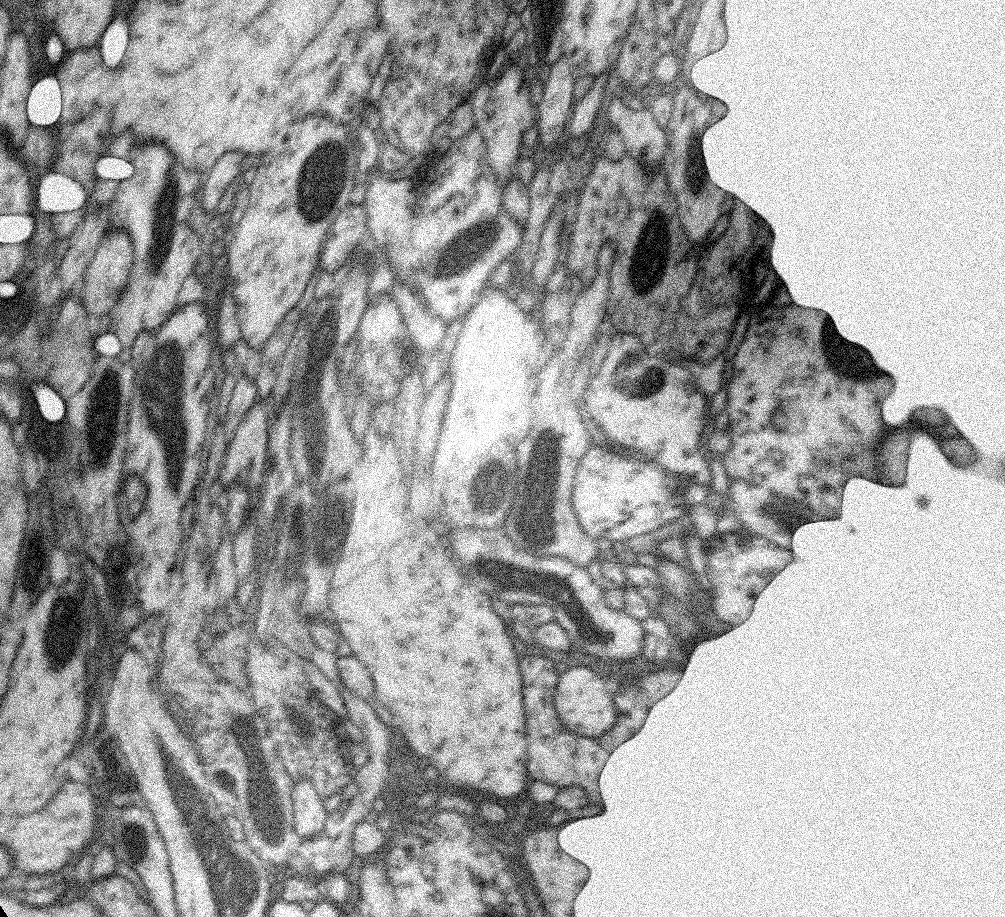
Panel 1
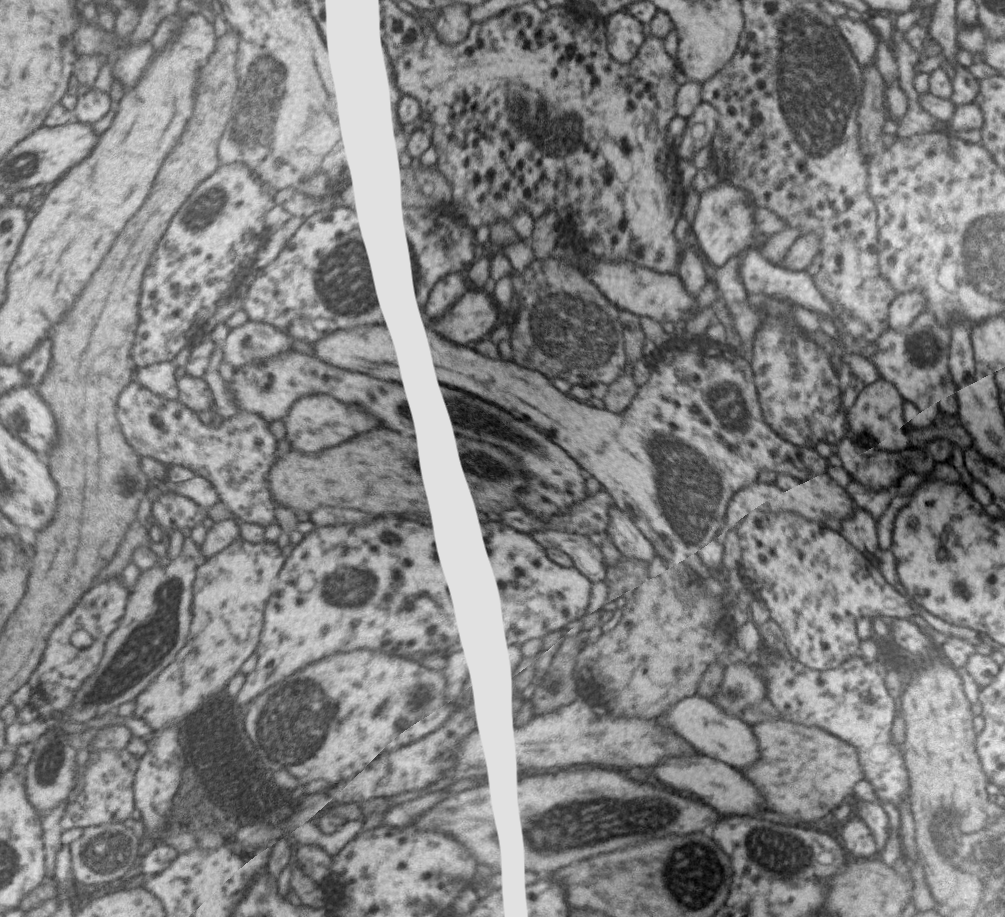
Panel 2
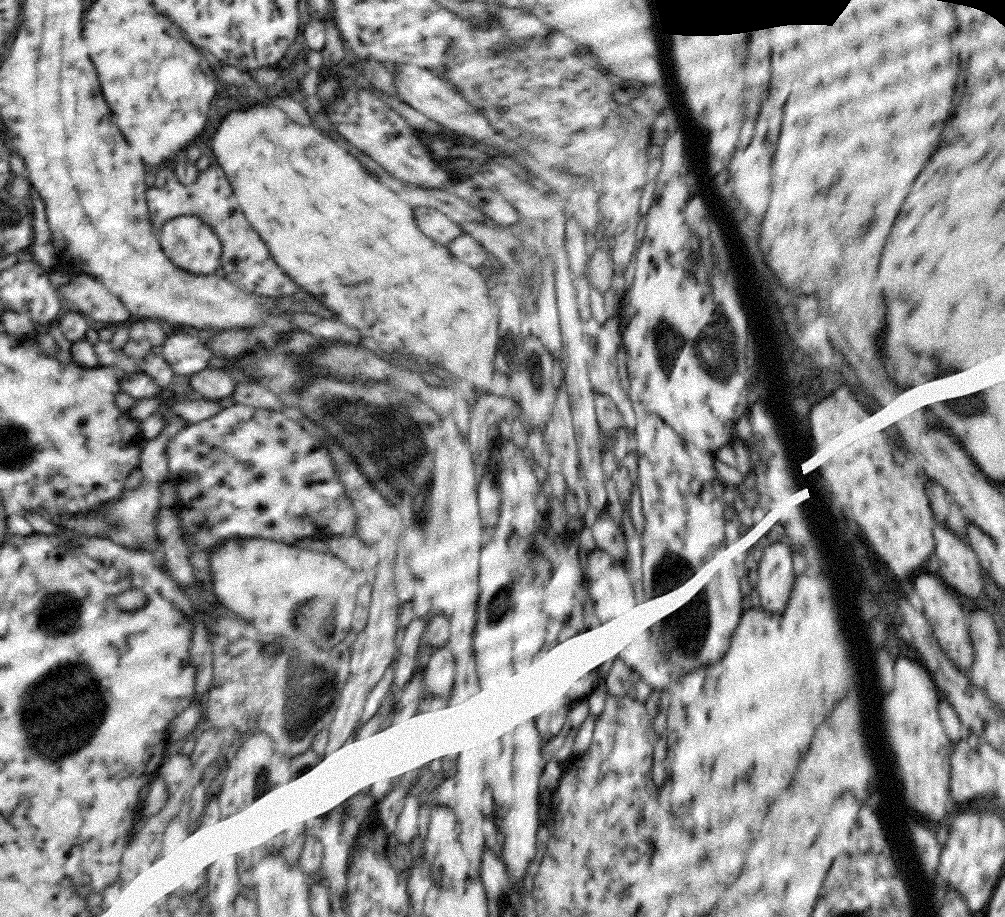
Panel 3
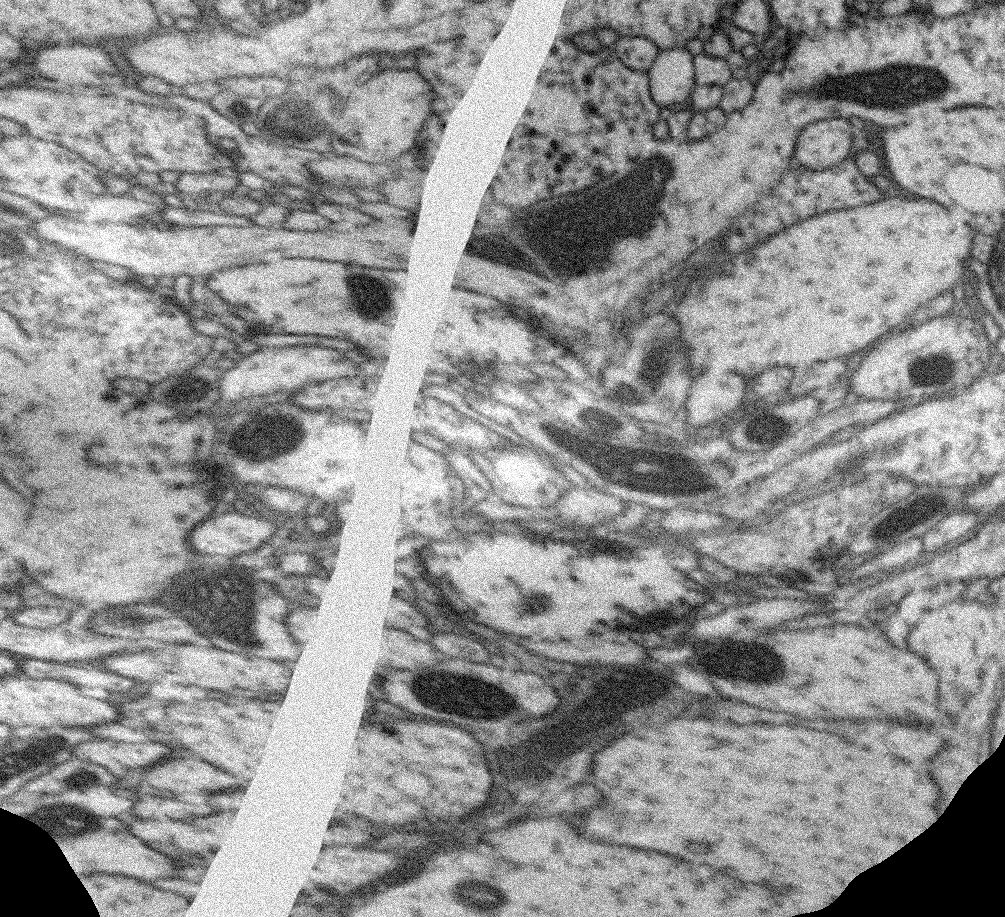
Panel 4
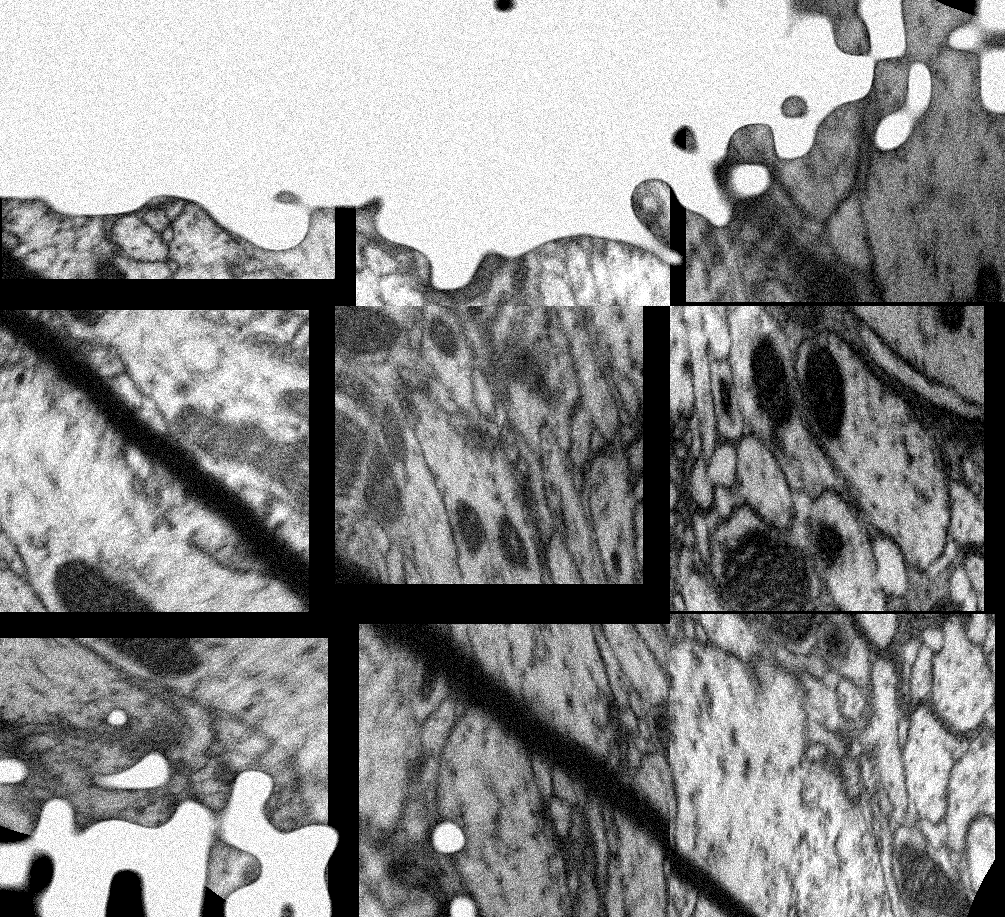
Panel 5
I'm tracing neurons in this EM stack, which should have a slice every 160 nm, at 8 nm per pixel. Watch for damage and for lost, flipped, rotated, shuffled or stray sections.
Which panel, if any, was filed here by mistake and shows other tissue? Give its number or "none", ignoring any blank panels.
2

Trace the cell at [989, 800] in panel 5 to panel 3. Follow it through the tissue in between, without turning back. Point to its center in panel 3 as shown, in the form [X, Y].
[973, 858]

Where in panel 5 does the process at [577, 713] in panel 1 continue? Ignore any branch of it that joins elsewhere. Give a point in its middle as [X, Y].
[136, 239]

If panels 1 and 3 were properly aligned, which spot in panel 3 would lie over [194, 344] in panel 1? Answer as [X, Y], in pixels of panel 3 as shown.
[705, 404]

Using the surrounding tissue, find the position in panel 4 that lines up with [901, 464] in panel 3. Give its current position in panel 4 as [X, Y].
[402, 824]

